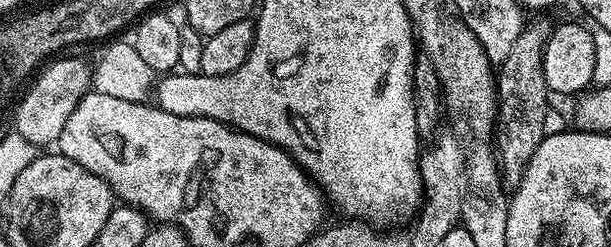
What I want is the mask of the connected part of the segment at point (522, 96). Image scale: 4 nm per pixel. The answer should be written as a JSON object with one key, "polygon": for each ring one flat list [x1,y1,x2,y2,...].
{"polygon":[[547,16,536,18,539,18,536,22,528,21,524,25,512,51,497,70,497,116,493,138,502,180,511,188,518,185,535,150,546,136,543,123,549,109,549,91,543,76,543,49,553,22]]}

